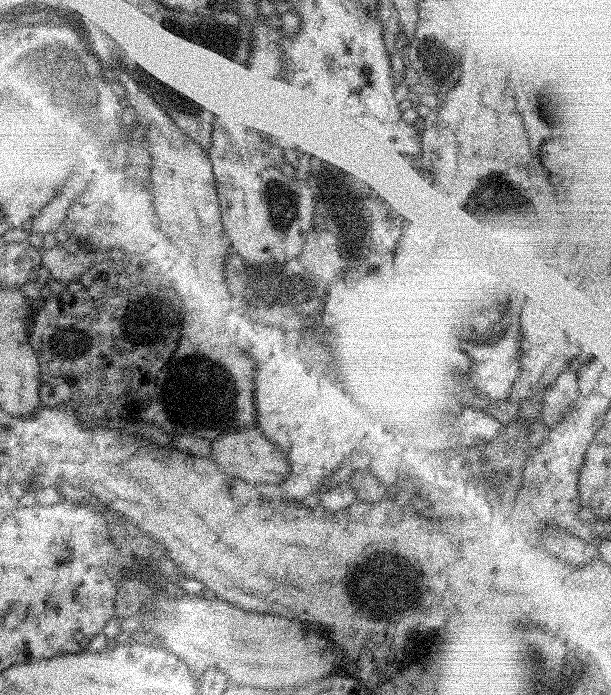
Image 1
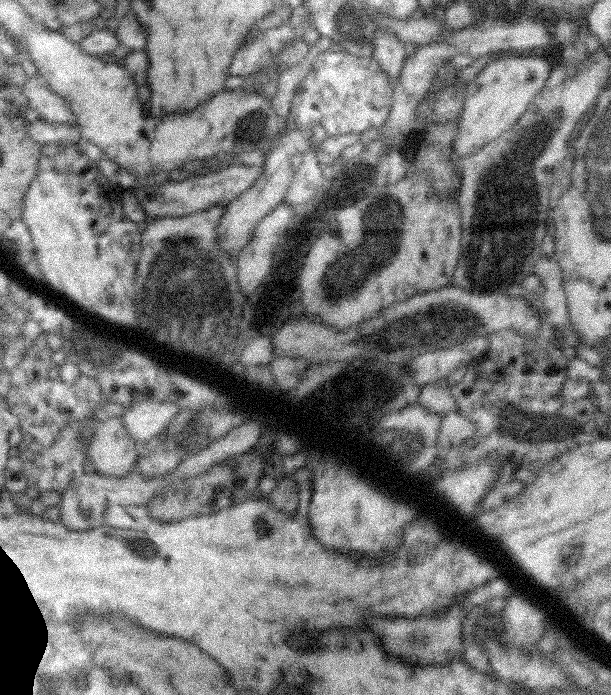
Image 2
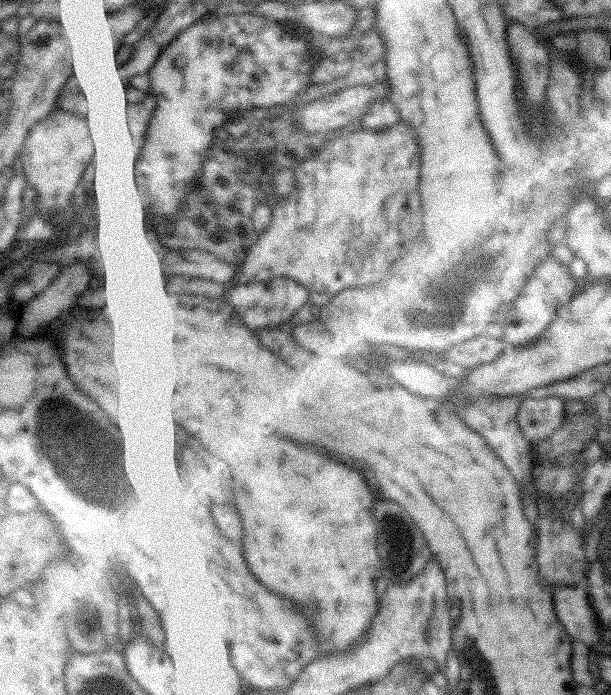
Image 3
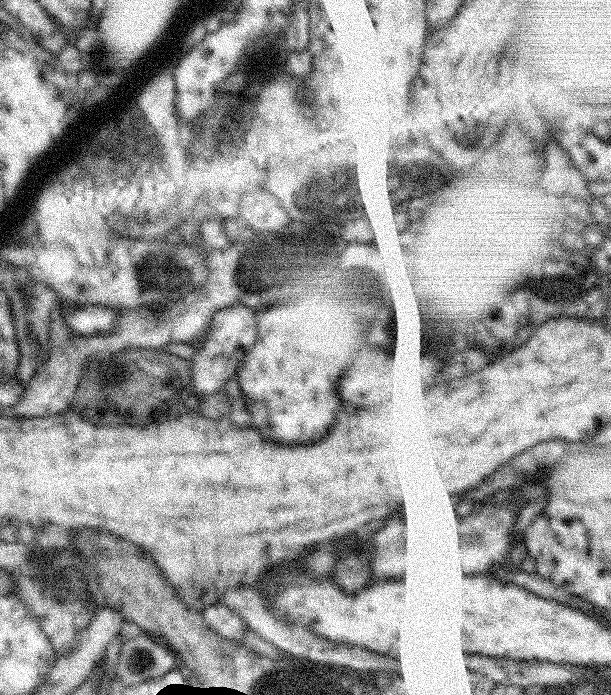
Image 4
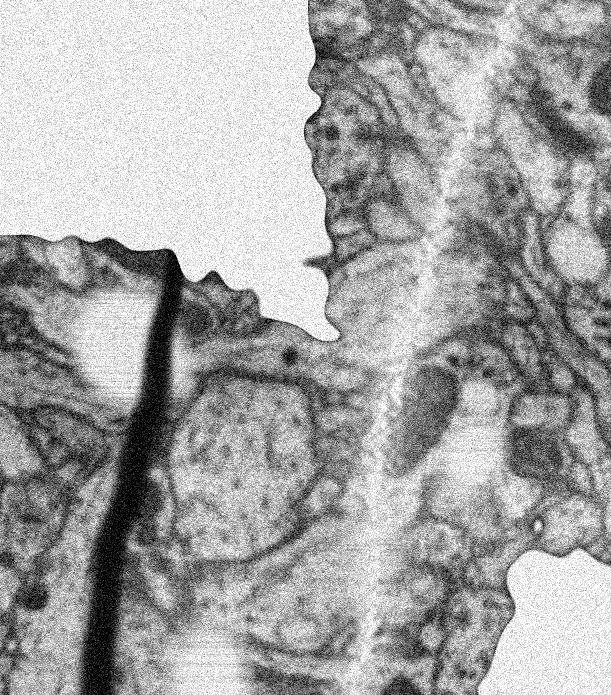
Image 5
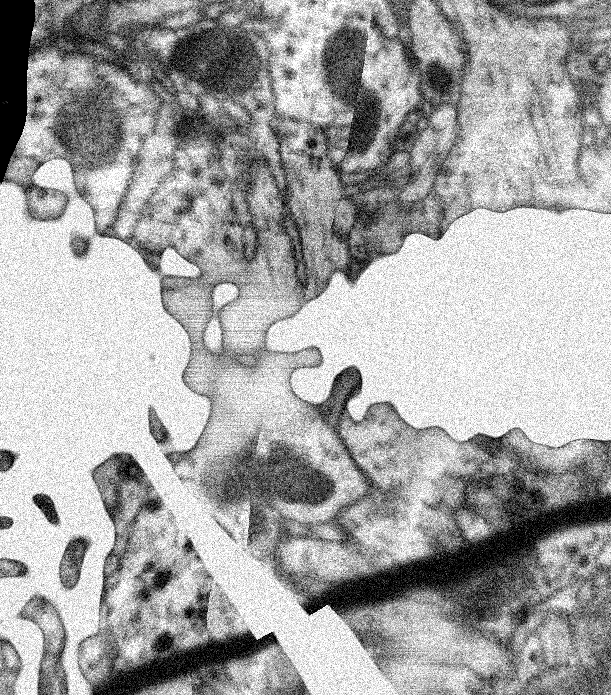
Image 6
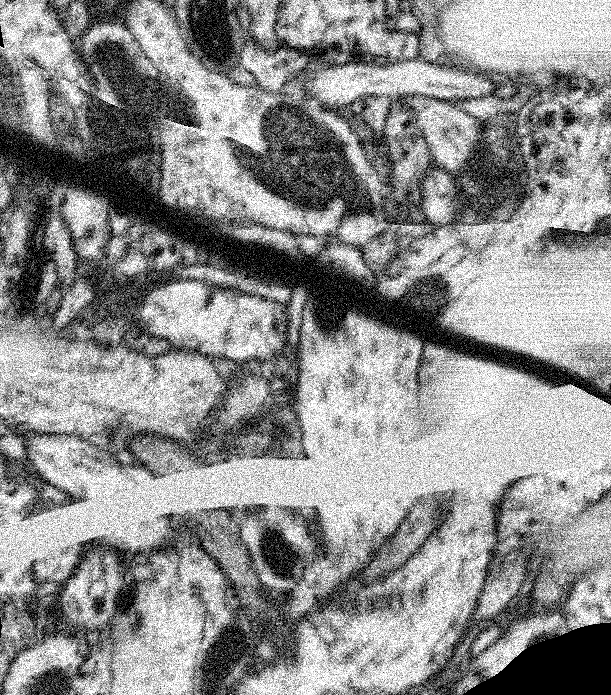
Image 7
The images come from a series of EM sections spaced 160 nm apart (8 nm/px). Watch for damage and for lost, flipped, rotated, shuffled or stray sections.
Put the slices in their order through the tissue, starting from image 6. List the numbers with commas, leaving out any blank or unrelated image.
6, 1, 4, 2, 7, 5, 3

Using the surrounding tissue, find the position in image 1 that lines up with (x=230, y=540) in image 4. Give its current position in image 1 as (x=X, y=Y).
(x=342, y=626)

